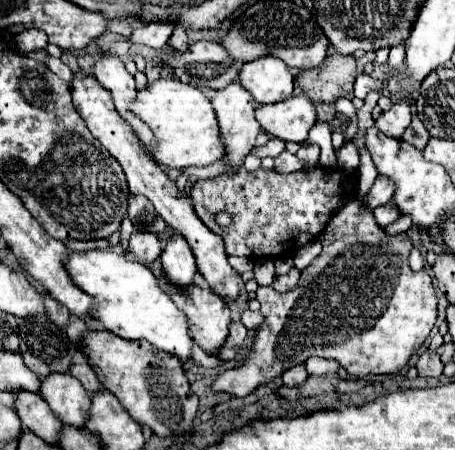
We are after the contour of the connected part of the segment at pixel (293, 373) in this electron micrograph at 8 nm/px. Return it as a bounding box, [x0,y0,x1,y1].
[280,364,308,387]

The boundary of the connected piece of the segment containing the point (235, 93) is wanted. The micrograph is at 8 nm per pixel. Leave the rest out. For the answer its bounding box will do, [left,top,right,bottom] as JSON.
[212,81,262,175]

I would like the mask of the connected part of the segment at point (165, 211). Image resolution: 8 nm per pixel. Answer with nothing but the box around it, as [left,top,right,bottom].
[70,69,238,297]

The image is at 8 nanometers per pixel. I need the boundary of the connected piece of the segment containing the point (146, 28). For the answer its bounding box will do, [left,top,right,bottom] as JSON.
[132,23,174,49]

